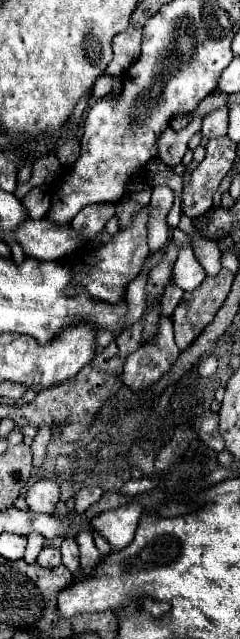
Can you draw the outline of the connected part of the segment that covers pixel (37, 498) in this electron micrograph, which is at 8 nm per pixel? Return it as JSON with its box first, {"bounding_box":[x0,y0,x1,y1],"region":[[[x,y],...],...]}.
{"bounding_box":[26,479,60,513],"region":[[[50,479],[36,481],[26,493],[28,509],[34,513],[54,513],[58,501],[60,501],[60,487]]]}

